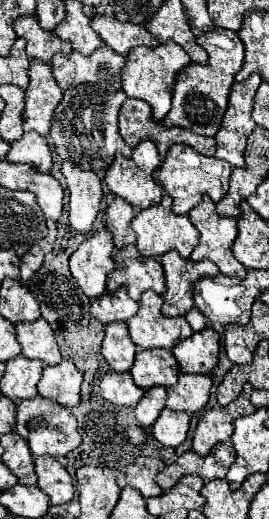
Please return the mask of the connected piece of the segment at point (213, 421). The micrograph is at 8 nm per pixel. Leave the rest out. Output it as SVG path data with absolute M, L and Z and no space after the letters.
M210 409L198 419L198 427L194 431L194 451L198 455L208 455L210 449L222 441L226 441L234 431L234 419L220 409Z

